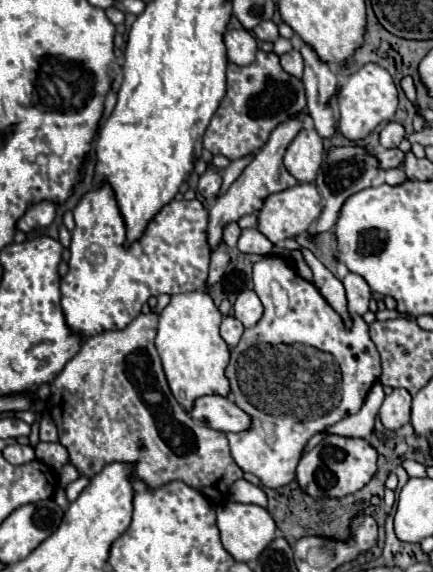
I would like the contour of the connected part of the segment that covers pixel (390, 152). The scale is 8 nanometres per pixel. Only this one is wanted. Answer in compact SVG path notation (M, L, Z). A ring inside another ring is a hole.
M378 149L378 151L372 151L372 155L378 159L380 169L398 167L404 161L404 153L400 149Z

